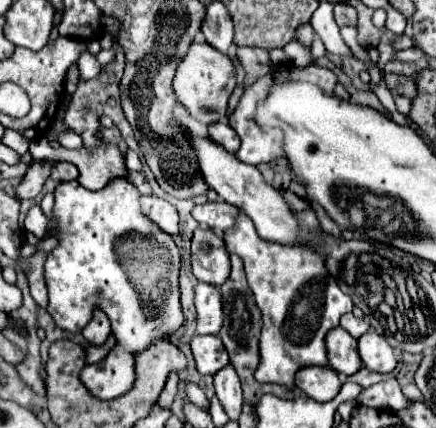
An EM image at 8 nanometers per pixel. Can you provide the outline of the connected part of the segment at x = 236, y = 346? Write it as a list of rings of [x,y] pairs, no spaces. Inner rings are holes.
[[[230,255],[230,259],[232,259],[232,273],[230,273],[228,281],[220,287],[222,303],[224,303],[224,327],[220,331],[220,339],[224,341],[224,347],[228,347],[230,361],[236,367],[236,373],[240,375],[242,389],[244,389],[244,399],[250,401],[252,405],[258,403],[258,397],[262,397],[262,393],[274,393],[278,397],[292,399],[294,393],[286,393],[278,385],[266,385],[266,383],[258,383],[254,379],[254,371],[258,367],[258,337],[260,337],[262,319],[260,319],[258,307],[254,303],[254,295],[250,293],[250,287],[246,283],[246,273],[244,273],[242,259],[238,255]]]

